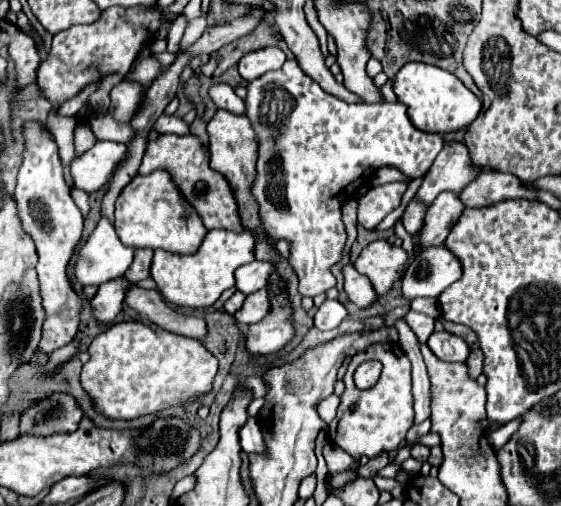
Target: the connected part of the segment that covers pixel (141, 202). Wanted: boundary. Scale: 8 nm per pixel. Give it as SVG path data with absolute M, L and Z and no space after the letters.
M154 170L148 176L136 176L118 196L116 200L116 222L114 228L122 240L122 244L130 248L152 248L152 250L168 250L174 254L196 252L200 242L206 236L206 228L194 208L182 198L170 174L166 170Z

